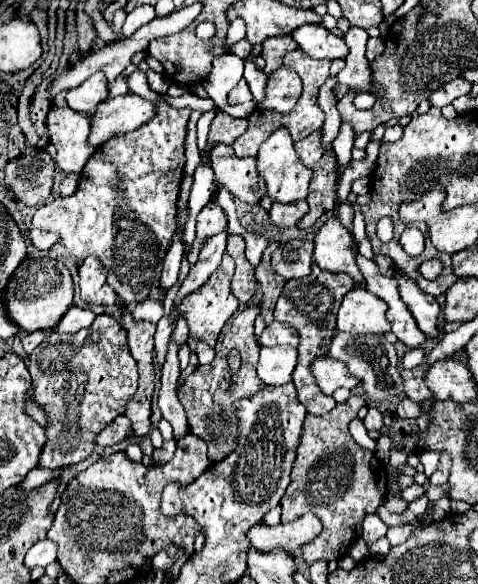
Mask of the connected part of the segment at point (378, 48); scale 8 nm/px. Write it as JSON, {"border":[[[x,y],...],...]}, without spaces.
{"border":[[[369,37],[366,45],[366,57],[372,62],[374,58],[379,57],[384,52],[384,40],[382,38]]]}

